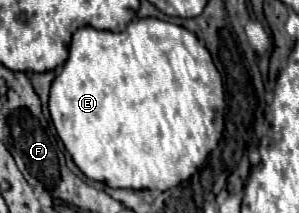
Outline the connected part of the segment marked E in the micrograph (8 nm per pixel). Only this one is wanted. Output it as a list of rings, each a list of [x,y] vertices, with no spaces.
[[[136,18],[126,26],[122,32],[110,32],[110,30],[96,30],[96,28],[80,28],[74,32],[72,42],[70,42],[70,56],[64,62],[60,74],[52,82],[50,90],[50,118],[52,124],[64,142],[66,150],[70,152],[74,164],[90,178],[104,182],[110,188],[130,188],[130,190],[160,190],[164,192],[166,188],[172,188],[174,184],[180,184],[182,180],[188,180],[192,174],[200,170],[208,160],[208,154],[216,150],[218,142],[223,137],[225,126],[224,112],[224,86],[210,52],[206,54],[206,48],[198,42],[198,38],[188,32],[182,26],[176,26],[172,22],[164,22],[158,18]]]

